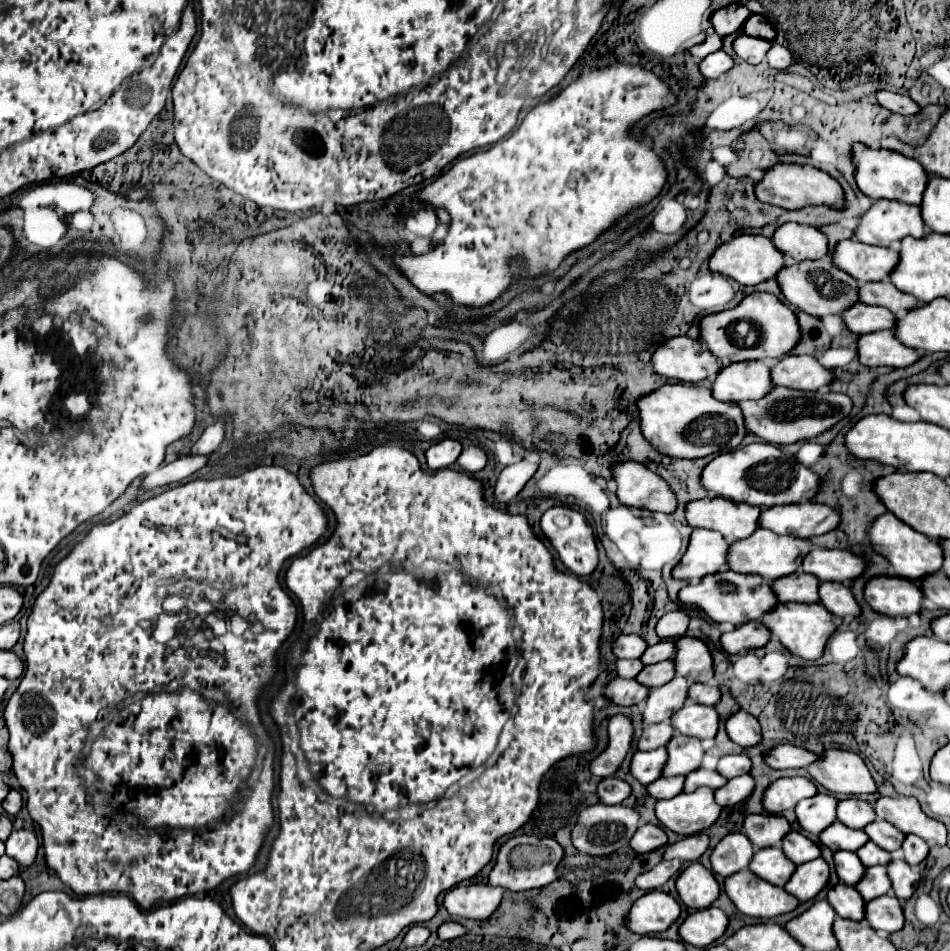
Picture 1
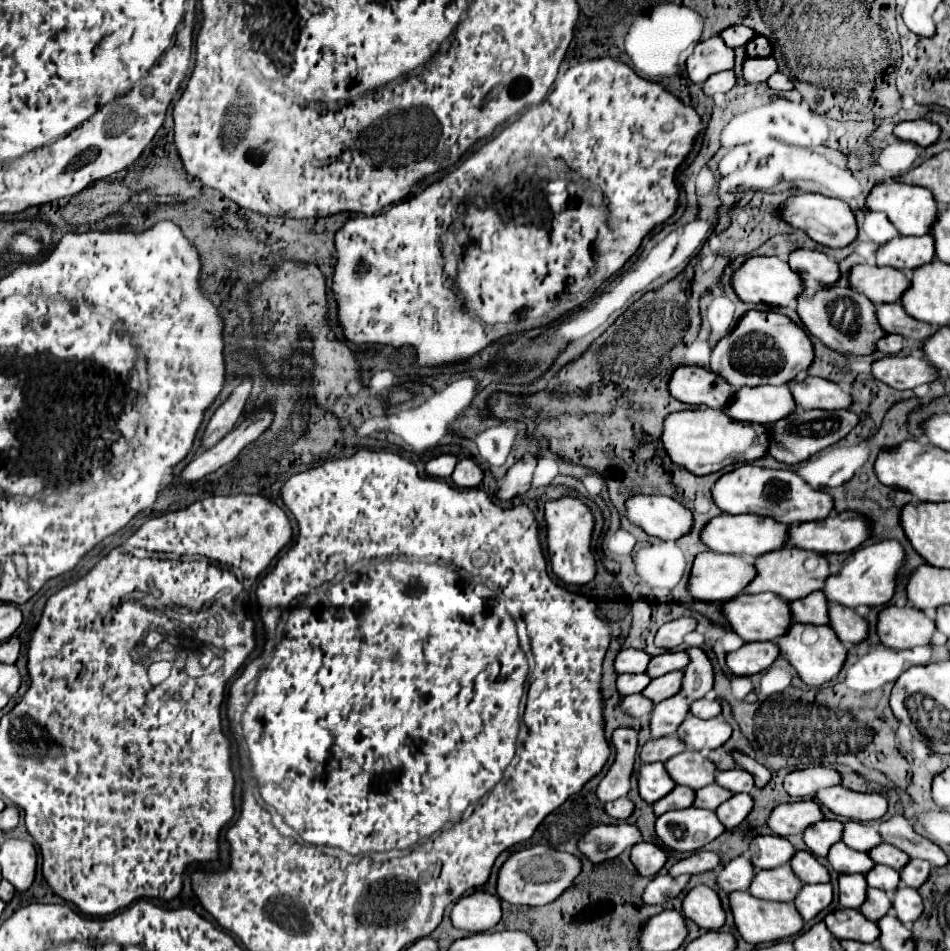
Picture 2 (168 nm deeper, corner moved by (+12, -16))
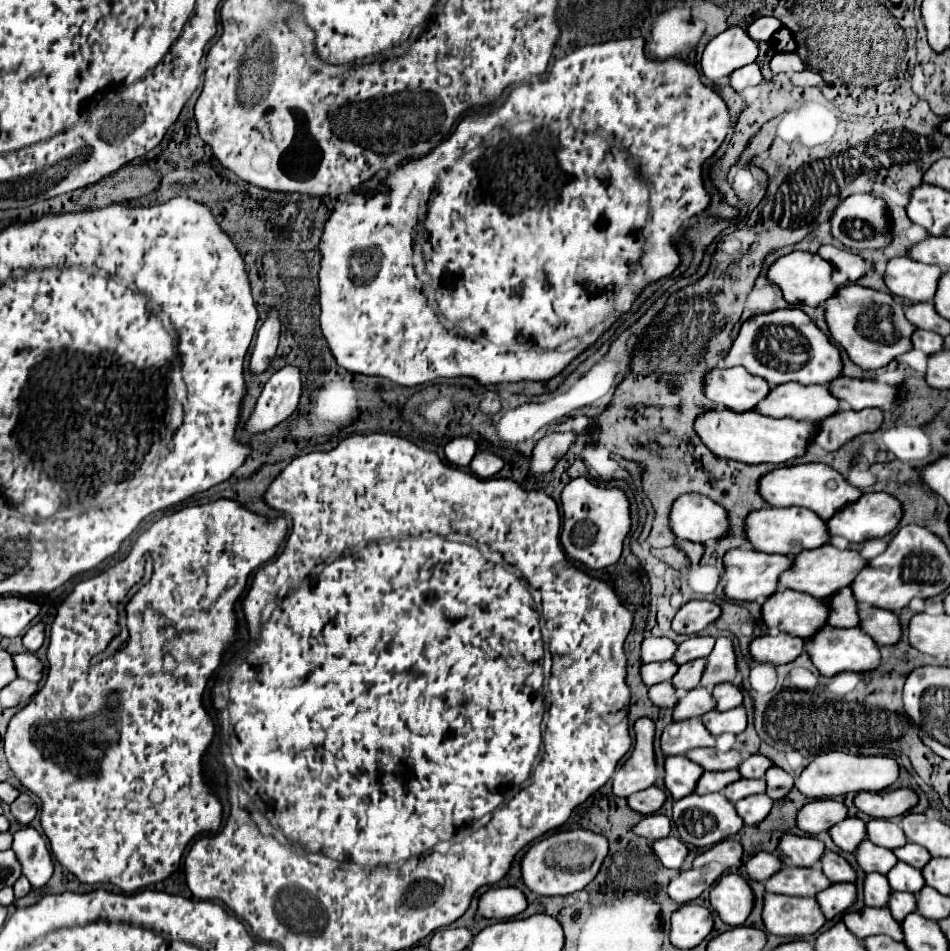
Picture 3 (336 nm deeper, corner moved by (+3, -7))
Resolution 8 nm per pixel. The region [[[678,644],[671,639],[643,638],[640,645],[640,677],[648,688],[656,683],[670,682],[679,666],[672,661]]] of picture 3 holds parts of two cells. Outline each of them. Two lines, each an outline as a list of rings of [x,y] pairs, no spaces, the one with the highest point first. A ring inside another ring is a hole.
[[[665,637],[643,638],[640,645],[640,663],[672,660],[677,646],[678,644]]]
[[[672,660],[651,662],[641,665],[640,677],[642,683],[649,688],[656,683],[670,682],[673,675],[675,675],[678,670],[679,666]]]

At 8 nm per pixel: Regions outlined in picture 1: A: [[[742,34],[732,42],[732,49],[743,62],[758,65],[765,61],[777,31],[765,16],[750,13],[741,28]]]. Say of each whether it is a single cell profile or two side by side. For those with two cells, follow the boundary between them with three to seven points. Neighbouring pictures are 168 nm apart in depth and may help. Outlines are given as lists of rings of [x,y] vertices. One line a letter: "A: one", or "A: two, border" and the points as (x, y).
A: two, border (742, 33), (757, 37), (771, 41)

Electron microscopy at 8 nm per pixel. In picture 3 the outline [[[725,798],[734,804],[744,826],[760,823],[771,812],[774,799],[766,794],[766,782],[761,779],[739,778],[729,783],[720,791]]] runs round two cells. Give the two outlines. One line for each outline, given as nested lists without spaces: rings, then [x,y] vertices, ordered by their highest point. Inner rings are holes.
[[[739,778],[738,781],[729,783],[720,791],[725,798],[732,804],[737,804],[740,799],[756,795],[758,793],[766,793],[766,782],[761,779]]]
[[[758,793],[740,799],[734,806],[739,817],[743,819],[744,826],[752,826],[767,817],[771,812],[773,803],[774,799],[768,797],[766,793]]]

